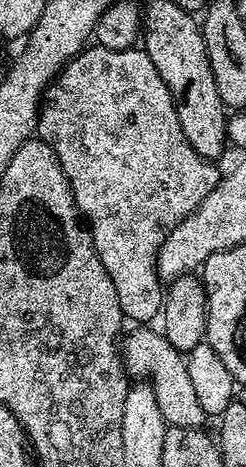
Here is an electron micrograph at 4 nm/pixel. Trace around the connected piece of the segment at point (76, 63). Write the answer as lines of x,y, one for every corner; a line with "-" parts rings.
92,44
81,50
75,58
71,58
64,65
64,69
52,79
48,89
44,91
44,97
40,103
40,118
36,122
36,134
40,141
45,142
56,153
58,164
62,164
62,172
66,172
66,180
74,192
76,206
86,219
88,229
92,232
94,248
102,260
102,268
106,268
110,281
114,283
114,292
118,292
118,304
122,308
125,319
132,321
133,318
136,321
133,323
136,324
151,323
148,321
155,314
157,317
161,313
166,293
160,273
156,270
158,252
162,248
166,236
170,236
170,232
174,232
176,225
186,216
190,216
190,212
194,212
194,208
198,208
198,204
202,204
202,200
206,200
206,196
210,196
210,192
214,192
214,188
222,177
222,170
216,167
215,161
200,158
198,152
194,152
190,140
186,140
186,132
182,132
176,105
170,96
170,88
166,88
166,80
162,80
162,76
158,76
158,68
154,68
154,60
150,60
150,56
143,48
111,50
105,46

